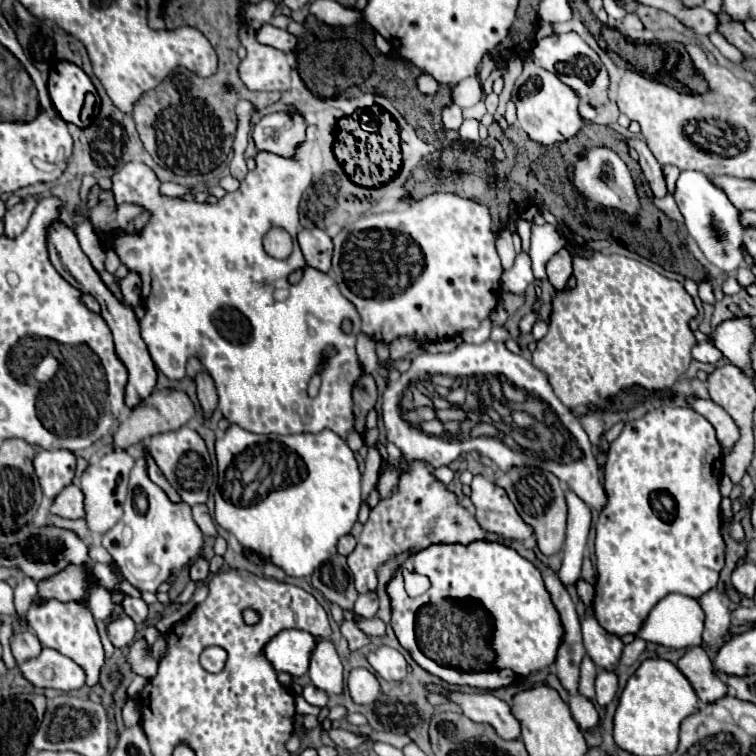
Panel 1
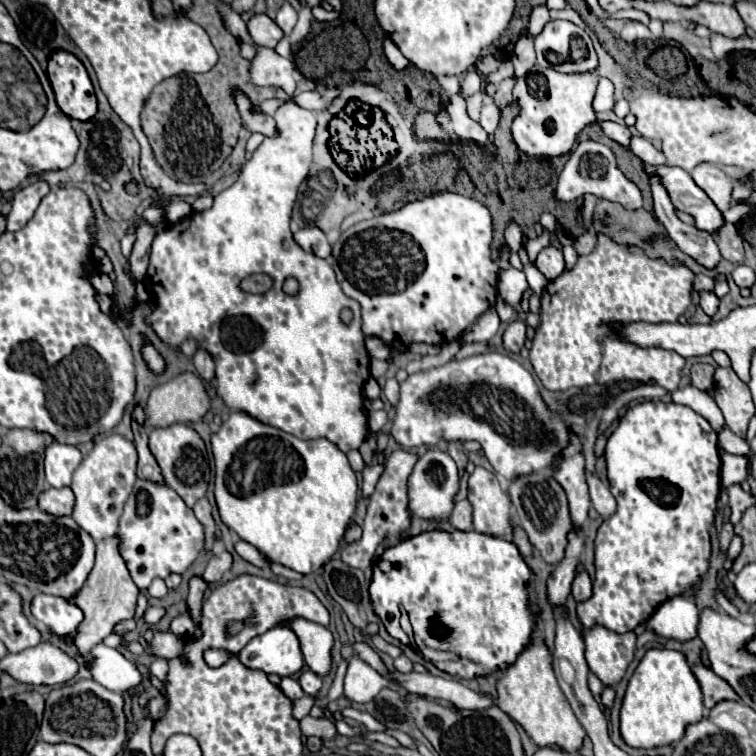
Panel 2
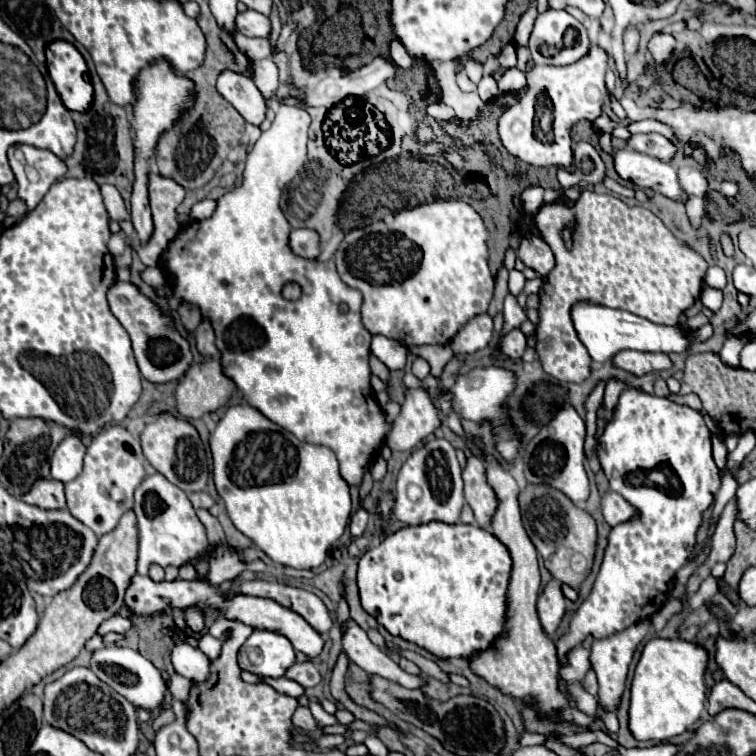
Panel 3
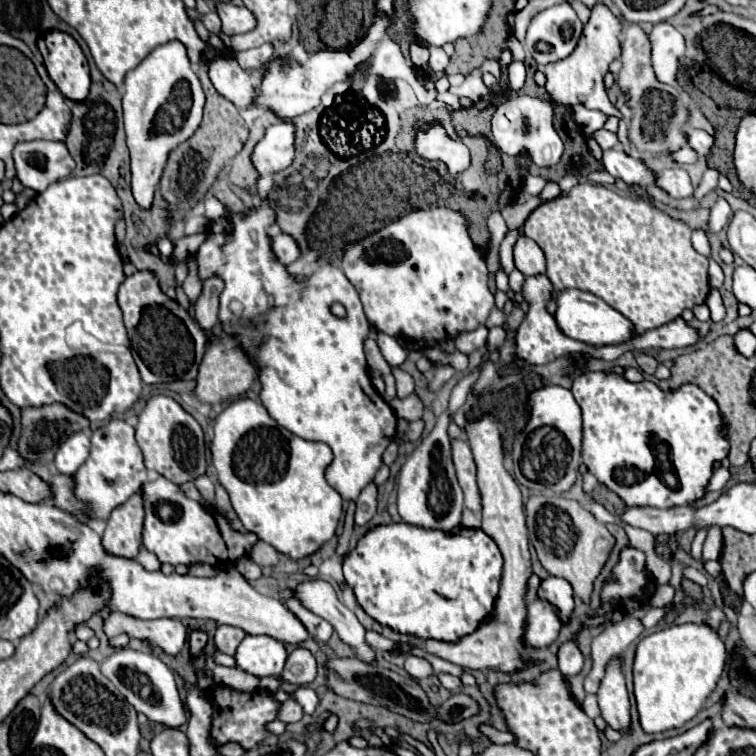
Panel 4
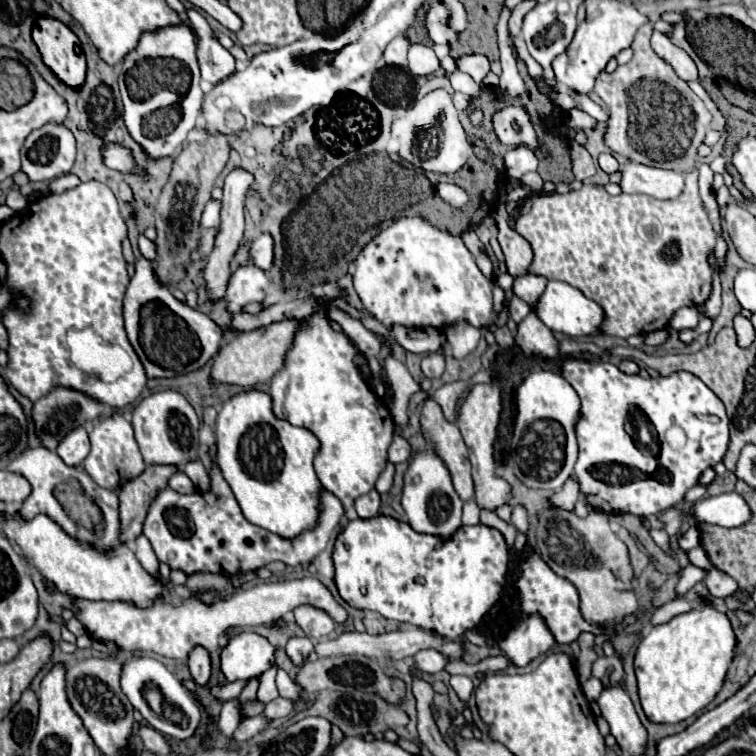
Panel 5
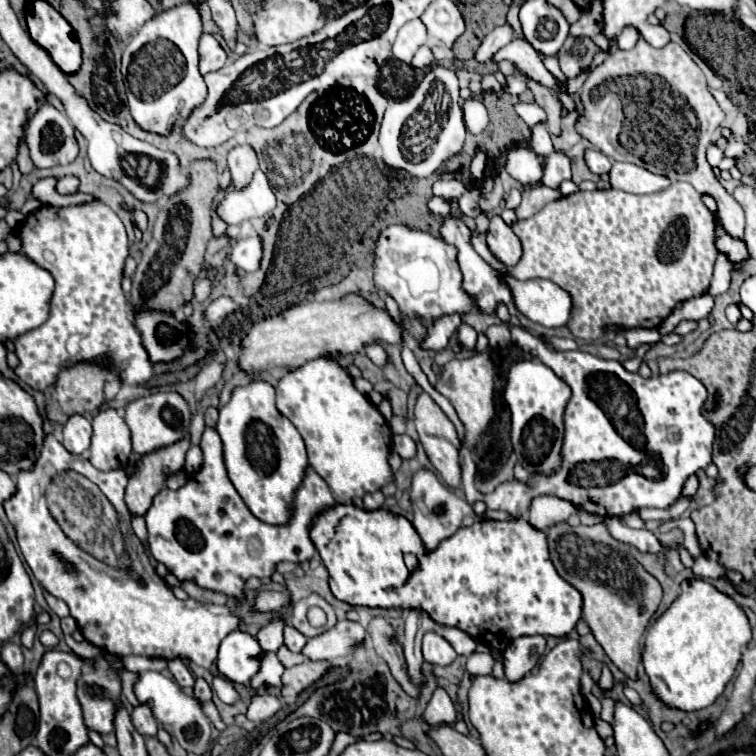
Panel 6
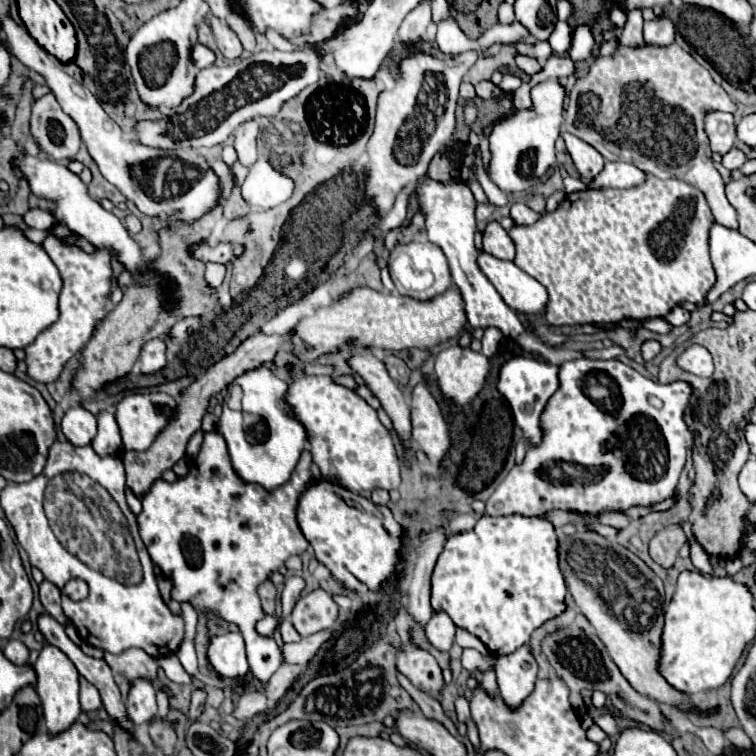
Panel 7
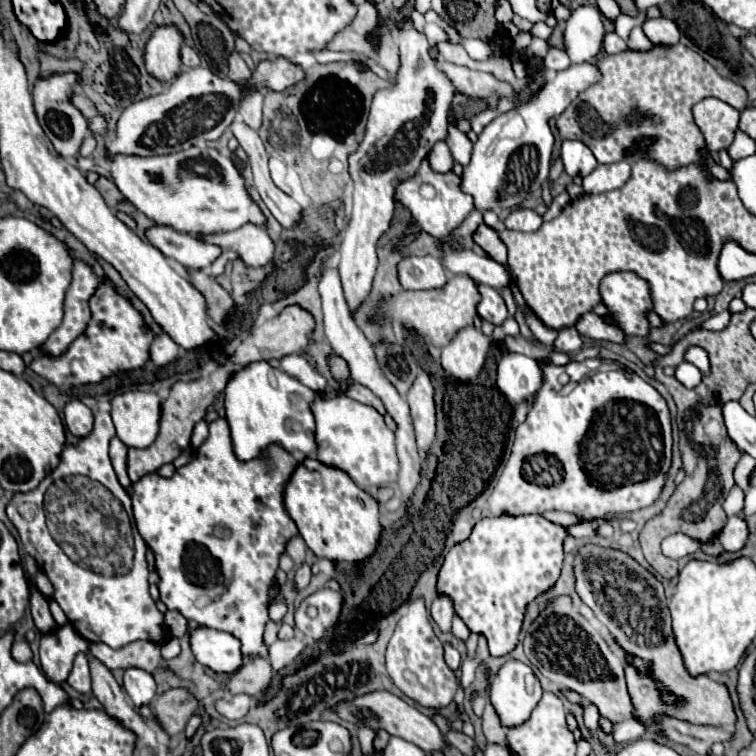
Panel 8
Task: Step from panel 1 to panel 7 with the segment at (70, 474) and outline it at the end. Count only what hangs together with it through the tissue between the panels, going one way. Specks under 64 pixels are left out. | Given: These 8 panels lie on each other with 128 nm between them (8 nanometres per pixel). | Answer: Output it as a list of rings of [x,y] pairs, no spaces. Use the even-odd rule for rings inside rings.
[[[72,406],[62,418],[62,432],[72,446],[88,446],[96,436],[96,418],[82,406]]]

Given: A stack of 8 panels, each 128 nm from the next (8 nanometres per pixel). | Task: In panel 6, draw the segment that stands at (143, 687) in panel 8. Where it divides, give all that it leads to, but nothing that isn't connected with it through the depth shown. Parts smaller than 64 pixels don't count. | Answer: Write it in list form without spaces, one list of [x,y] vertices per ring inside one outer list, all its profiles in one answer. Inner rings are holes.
[[[146,704],[134,708],[132,724],[138,730],[138,734],[142,734],[144,738],[156,736],[156,732],[158,732],[158,724],[156,724],[156,720],[152,720],[152,712],[150,712],[150,708]]]

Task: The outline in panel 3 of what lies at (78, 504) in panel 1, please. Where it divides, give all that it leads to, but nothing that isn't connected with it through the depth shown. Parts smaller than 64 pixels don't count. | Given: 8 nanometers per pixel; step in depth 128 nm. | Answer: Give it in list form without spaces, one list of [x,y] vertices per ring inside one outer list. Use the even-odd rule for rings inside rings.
[[[36,480],[32,492],[28,492],[28,496],[22,496],[22,500],[44,510],[64,510],[66,508],[64,484],[60,484],[58,480]]]

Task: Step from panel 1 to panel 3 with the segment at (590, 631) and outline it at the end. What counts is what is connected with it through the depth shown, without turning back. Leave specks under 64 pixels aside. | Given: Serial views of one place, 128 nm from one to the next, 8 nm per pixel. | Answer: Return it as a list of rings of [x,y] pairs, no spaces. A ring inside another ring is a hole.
[[[642,620],[640,624],[634,624],[632,628],[626,628],[624,632],[616,632],[616,634],[612,634],[608,638],[592,642],[590,664],[592,664],[592,670],[598,676],[598,684],[600,684],[598,698],[600,698],[600,704],[604,706],[604,710],[616,710],[618,708],[618,702],[620,702],[620,696],[624,692],[626,674],[628,674],[628,666],[632,662],[634,650],[642,642],[642,638],[648,634],[648,630],[650,630],[650,620]]]

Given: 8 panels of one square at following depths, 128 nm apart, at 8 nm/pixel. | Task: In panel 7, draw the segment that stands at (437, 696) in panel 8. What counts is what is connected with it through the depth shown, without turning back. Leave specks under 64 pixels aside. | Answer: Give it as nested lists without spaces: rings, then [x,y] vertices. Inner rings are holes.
[[[404,644],[404,652],[396,656],[398,672],[404,672],[416,684],[416,688],[424,688],[426,692],[440,692],[444,686],[442,670],[438,668],[432,654]]]

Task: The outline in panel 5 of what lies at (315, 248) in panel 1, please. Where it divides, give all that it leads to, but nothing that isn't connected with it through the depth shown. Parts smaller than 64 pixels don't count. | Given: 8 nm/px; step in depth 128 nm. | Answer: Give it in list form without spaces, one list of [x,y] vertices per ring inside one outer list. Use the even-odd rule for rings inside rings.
[[[260,234],[250,250],[250,260],[262,268],[262,270],[270,270],[274,266],[274,240],[270,234]]]

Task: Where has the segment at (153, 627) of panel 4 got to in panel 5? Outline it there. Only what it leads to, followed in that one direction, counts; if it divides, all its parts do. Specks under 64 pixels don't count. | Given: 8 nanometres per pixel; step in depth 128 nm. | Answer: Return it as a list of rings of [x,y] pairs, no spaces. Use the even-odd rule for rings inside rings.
[[[314,576],[302,580],[286,580],[286,582],[262,582],[250,588],[244,588],[232,596],[232,600],[224,600],[224,604],[212,604],[212,608],[204,608],[204,604],[196,604],[196,600],[164,600],[164,604],[156,604],[156,608],[132,608],[132,604],[120,602],[90,602],[76,600],[76,612],[80,614],[80,622],[86,626],[92,638],[116,642],[120,648],[130,652],[156,652],[166,658],[186,660],[188,652],[200,644],[208,648],[208,652],[216,650],[222,644],[222,636],[230,628],[240,626],[242,630],[266,624],[268,620],[278,620],[280,616],[288,616],[300,604],[308,604],[324,610],[336,624],[346,624],[348,612],[336,602],[332,592]]]

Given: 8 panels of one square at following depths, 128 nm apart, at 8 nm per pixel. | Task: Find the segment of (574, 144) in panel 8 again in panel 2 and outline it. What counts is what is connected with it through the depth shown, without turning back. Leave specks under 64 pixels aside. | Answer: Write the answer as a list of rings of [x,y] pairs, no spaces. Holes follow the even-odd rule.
[[[646,164],[646,172],[648,174],[658,172],[662,176],[662,184],[666,186],[670,194],[674,208],[690,214],[698,230],[704,230],[716,236],[718,230],[726,224],[722,212],[716,208],[716,204],[692,180],[692,176],[686,170],[674,168],[674,166],[648,166]]]

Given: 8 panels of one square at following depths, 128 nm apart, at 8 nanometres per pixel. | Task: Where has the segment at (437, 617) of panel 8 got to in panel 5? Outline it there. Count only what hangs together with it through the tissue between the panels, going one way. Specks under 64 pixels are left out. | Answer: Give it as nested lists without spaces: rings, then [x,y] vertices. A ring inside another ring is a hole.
[[[424,650],[424,652],[418,652],[414,656],[414,668],[422,674],[436,674],[436,672],[442,672],[446,660],[444,656],[440,656],[440,652],[432,652],[432,650]]]

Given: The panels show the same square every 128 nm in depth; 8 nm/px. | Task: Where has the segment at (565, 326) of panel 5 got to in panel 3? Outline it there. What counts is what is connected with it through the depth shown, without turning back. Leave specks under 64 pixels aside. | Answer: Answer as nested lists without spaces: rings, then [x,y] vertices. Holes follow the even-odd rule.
[[[588,302],[576,304],[576,308],[572,308],[572,320],[574,320],[574,328],[576,328],[582,344],[588,348],[592,360],[596,360],[596,362],[606,362],[620,350],[666,352],[666,354],[678,352],[680,354],[680,352],[686,352],[694,344],[692,330],[682,328],[680,324],[674,324],[674,326],[654,324],[636,314],[630,314],[624,310],[612,310],[612,308],[596,306],[596,304],[588,304]]]

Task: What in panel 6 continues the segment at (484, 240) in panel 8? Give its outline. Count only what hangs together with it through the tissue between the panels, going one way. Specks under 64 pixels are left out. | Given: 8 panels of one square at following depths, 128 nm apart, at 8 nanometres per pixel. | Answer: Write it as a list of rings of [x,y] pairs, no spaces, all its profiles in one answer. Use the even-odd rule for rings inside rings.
[[[494,214],[490,218],[490,230],[488,230],[486,242],[492,250],[492,254],[506,266],[514,266],[522,258],[522,244],[518,240],[518,236],[498,214]]]

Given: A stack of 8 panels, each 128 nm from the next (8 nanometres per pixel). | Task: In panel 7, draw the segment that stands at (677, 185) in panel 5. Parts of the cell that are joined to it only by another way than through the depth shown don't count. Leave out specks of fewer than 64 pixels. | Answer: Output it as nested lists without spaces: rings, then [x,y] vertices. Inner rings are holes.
[[[606,162],[590,188],[634,188],[646,182],[646,174],[630,162]]]

